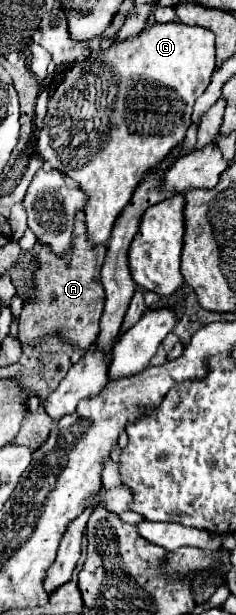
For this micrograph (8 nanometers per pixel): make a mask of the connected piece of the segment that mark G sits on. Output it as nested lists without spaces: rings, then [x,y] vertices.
[[[181,22],[153,24],[149,30],[143,30],[133,38],[113,42],[109,50],[91,52],[83,62],[69,68],[63,82],[49,98],[45,126],[39,132],[37,148],[43,160],[79,182],[81,190],[87,192],[89,202],[85,206],[85,224],[91,242],[105,244],[109,240],[117,214],[121,214],[133,196],[143,174],[153,170],[153,166],[159,166],[159,162],[163,162],[179,142],[183,142],[185,132],[191,126],[193,104],[209,86],[213,70],[213,32]]]

